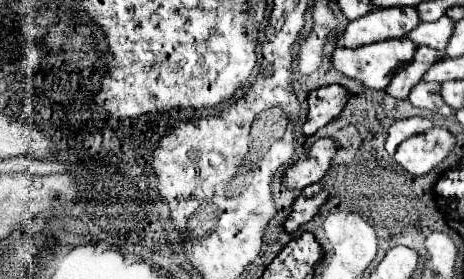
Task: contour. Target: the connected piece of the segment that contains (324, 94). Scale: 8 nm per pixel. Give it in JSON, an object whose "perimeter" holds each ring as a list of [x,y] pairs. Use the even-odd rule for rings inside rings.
{"perimeter":[[[325,86],[309,92],[307,96],[309,112],[307,112],[307,122],[303,124],[303,134],[311,136],[321,126],[337,118],[343,108],[343,100],[347,100],[347,92],[345,88],[339,88],[339,86]]]}

